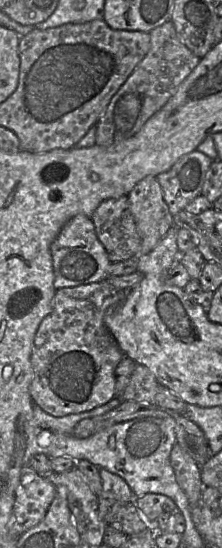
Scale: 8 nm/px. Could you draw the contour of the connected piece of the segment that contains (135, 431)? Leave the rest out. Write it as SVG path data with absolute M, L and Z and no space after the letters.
M113 398L106 404L98 406L91 411L56 417L43 411L40 406L33 401L33 415L31 419L25 423L24 428L27 445L23 459L24 466L30 467L31 459L39 453L46 454L49 458L70 457L75 461L86 459L97 467L104 468L123 478L135 494L136 498L142 497L146 494L165 495L175 502L185 521L192 520L189 501L179 486L174 470L170 464L170 453L173 446L176 444L175 421L173 418L162 419L155 417L141 417L114 424L113 426L97 432L85 439L75 438L71 435L71 431L80 420L105 414L106 412L116 408L121 402L120 398Z

